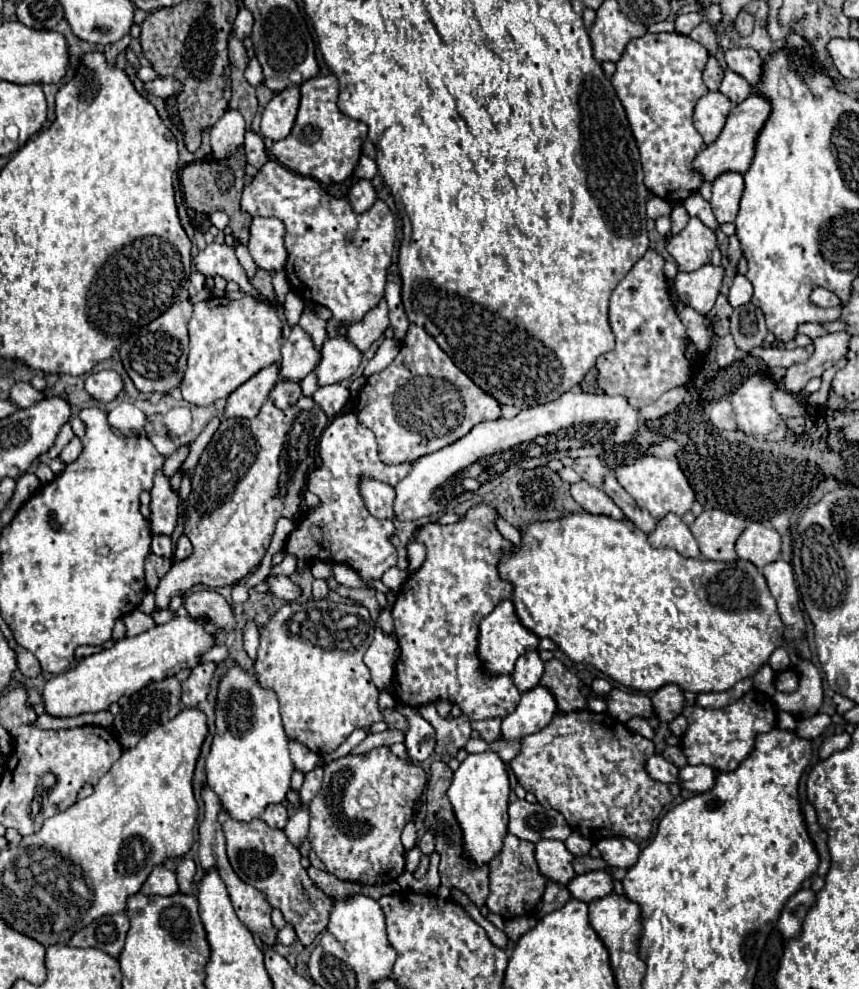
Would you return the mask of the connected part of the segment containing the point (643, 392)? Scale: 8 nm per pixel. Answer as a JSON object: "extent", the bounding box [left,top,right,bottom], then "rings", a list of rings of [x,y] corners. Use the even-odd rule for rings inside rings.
{"extent":[597,249,691,407],"rings":[[[647,249],[633,265],[625,279],[615,287],[609,303],[609,323],[617,337],[611,353],[597,359],[599,387],[607,395],[623,395],[633,407],[647,407],[665,391],[685,385],[691,379],[689,359],[685,357],[689,339],[687,327],[681,323],[663,275],[665,259]]]}

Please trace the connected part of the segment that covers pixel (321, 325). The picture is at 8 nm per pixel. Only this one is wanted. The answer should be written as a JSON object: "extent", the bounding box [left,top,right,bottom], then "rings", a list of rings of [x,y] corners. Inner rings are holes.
{"extent":[299,315,327,347],"rings":[[[301,315],[301,321],[299,321],[299,327],[303,327],[303,331],[311,337],[311,341],[315,343],[315,347],[321,347],[323,341],[327,339],[327,333],[325,333],[325,321],[315,317],[315,315]]]}

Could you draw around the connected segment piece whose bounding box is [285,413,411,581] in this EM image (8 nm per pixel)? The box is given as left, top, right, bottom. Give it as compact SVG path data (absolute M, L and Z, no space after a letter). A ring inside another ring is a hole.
M343 413L337 415L329 427L323 431L319 439L319 463L309 471L307 479L307 489L319 497L319 507L309 509L307 515L299 521L299 525L289 533L285 541L285 555L295 555L297 557L297 573L303 573L313 561L331 561L337 559L339 563L347 563L351 569L355 569L363 579L381 579L381 575L397 565L397 549L391 543L391 537L395 535L395 525L391 521L379 521L375 519L367 507L365 501L359 493L359 483L361 477L369 479L379 479L383 483L395 485L407 471L411 471L411 463L399 463L399 465L385 465L379 455L377 455L377 441L371 429L363 427L357 419L355 413Z

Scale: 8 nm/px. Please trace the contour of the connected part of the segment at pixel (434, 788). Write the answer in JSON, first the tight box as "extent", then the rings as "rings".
{"extent":[425,761,489,909],"rings":[[[433,761],[431,771],[429,771],[427,789],[425,789],[425,801],[427,801],[427,819],[425,819],[425,825],[435,831],[435,851],[441,855],[441,863],[439,863],[441,883],[445,887],[449,887],[449,889],[451,887],[461,889],[481,909],[481,907],[485,907],[485,901],[487,901],[487,895],[489,895],[489,867],[487,865],[475,867],[467,859],[463,859],[461,829],[459,829],[457,819],[455,819],[453,807],[451,807],[451,803],[447,799],[447,789],[451,785],[451,775],[453,775],[453,771],[449,769],[449,765],[445,761]]]}

